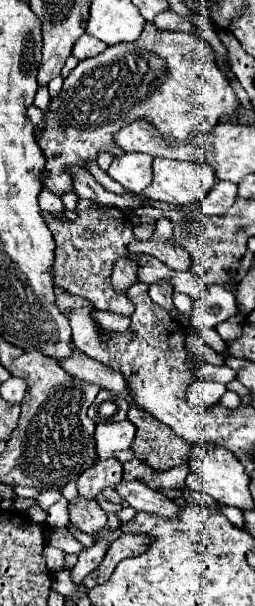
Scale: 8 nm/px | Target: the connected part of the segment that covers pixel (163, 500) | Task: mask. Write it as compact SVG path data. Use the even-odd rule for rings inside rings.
M121 480L115 486L115 492L137 512L153 512L165 518L177 518L181 510L171 498L163 496L157 490L151 490L141 480Z

